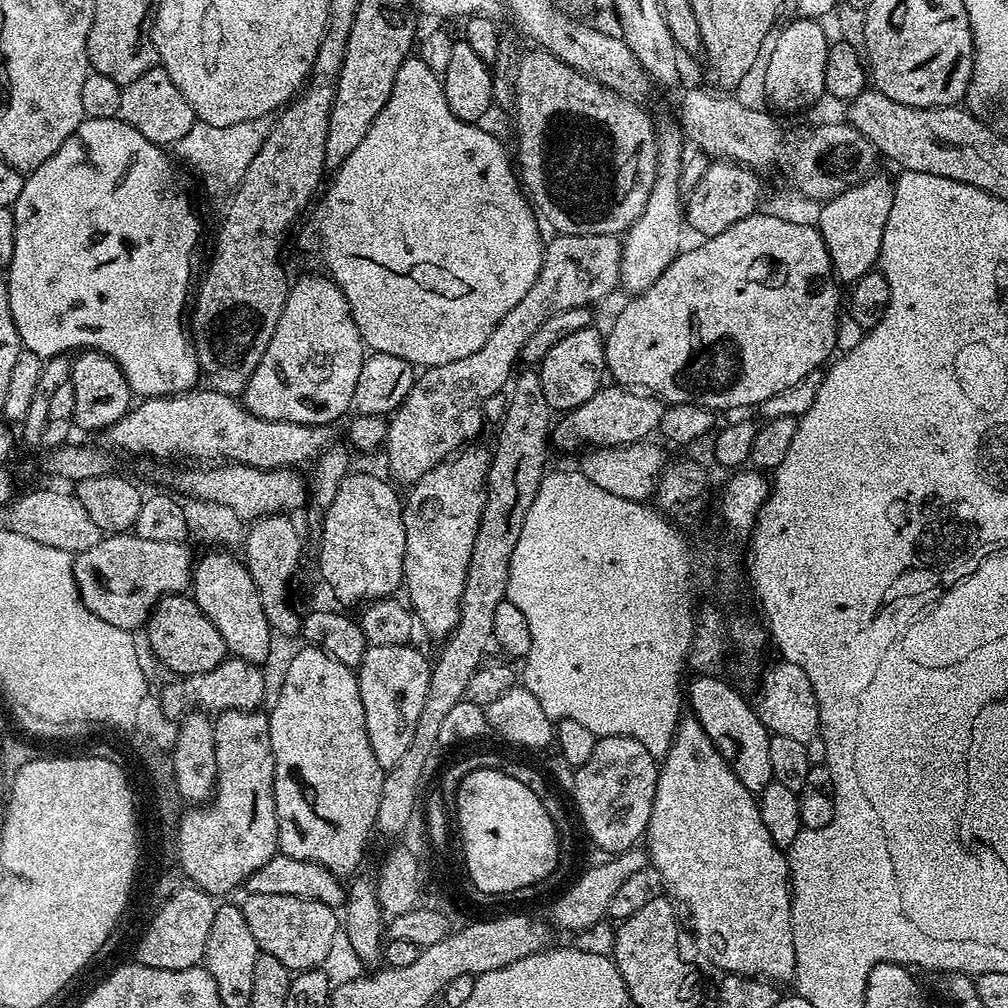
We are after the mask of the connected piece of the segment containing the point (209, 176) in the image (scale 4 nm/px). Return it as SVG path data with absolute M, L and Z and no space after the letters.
M272 116L234 122L234 126L210 126L198 122L174 146L175 159L185 160L200 175L210 195L227 197L235 192L246 170L250 170L250 162L254 162L254 154L262 150L262 142L266 142L273 123Z

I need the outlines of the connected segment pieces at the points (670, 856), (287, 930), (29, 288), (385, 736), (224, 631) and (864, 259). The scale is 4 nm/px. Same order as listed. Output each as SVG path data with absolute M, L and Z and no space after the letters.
M684 718L679 721L670 750L659 761L654 804L646 833L647 840L648 859L651 867L653 869L656 867L656 872L660 875L661 882L664 883L665 889L663 888L663 891L683 911L684 908L688 911L688 916L692 919L692 932L696 935L696 944L708 955L708 960L714 967L721 968L719 971L724 974L754 976L769 982L791 981L795 977L796 955L794 954L794 934L792 933L792 890L785 849L776 844L769 830L763 824L757 797L750 790L746 790L746 786L742 786L742 782L738 782L734 770L729 766L722 753L716 749L716 744L708 737L706 730L702 730L702 726L694 718Z
M246 894L243 899L240 911L261 952L272 954L291 972L323 965L332 939L340 930L337 911L331 905L282 894Z
M94 118L93 120L84 119L82 123L74 130L74 134L70 134L70 138L66 138L66 142L62 142L62 146L54 155L46 162L42 162L42 166L38 166L33 172L27 173L24 185L22 186L22 194L18 194L16 203L12 208L14 214L14 222L16 223L16 233L14 234L14 258L10 262L10 266L6 269L6 279L8 282L8 301L10 302L10 310L12 317L16 323L16 329L20 335L21 345L25 349L32 351L41 358L51 358L69 350L67 348L76 348L75 350L91 350L93 352L101 352L103 356L109 356L112 361L117 364L124 372L126 382L132 387L133 393L140 398L151 398L153 396L175 396L182 392L191 392L197 387L196 376L198 380L198 365L196 362L196 350L190 339L189 333L186 331L186 309L190 304L190 293L194 288L194 280L192 284L192 259L196 256L196 247L200 244L200 220L196 217L196 212L192 209L192 200L188 197L188 192L184 189L184 184L180 180L176 180L176 168L173 157L168 156L163 147L159 144L151 144L146 138L142 138L142 134L138 134L138 130L134 130L134 126L125 124L119 118Z
M411 643L394 646L371 645L358 669L360 697L366 714L366 730L370 746L374 750L374 758L378 758L380 767L385 770L393 768L402 759L402 754L410 750L410 738L414 738L414 726L418 726L418 714L422 714L422 702L426 702L430 660L412 647Z
M218 551L222 552L212 552L195 561L190 596L214 624L233 657L264 666L272 652L274 633L267 622L255 580L248 573L246 564L239 559L236 561L231 551Z
M873 174L821 207L824 209L820 212L818 227L826 242L826 250L832 258L833 271L841 281L861 280L867 272L877 267L882 234L886 230L886 218L890 218L890 206L894 206L893 181L879 174Z

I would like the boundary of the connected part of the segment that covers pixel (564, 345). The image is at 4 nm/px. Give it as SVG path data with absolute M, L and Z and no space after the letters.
M591 326L567 335L562 342L555 343L539 362L538 371L542 378L542 390L546 393L546 402L553 413L567 414L578 406L582 406L582 402L590 402L590 398L594 398L596 391L605 383L604 341L606 336L597 328Z

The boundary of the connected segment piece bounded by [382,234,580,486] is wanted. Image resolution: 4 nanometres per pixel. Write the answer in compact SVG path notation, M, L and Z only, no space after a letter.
M559 234L553 237L553 240L547 241L542 270L534 286L530 286L530 290L526 290L526 298L522 298L522 302L518 302L518 306L514 306L514 310L510 310L510 314L506 314L506 318L498 322L498 326L490 334L490 338L486 338L484 345L474 354L466 354L466 358L458 358L458 362L446 362L433 368L423 369L415 377L408 396L399 408L391 413L387 421L388 435L384 437L382 448L383 451L388 451L388 468L392 471L393 481L401 480L404 486L415 484L443 460L455 456L465 446L471 445L475 441L472 439L479 434L480 427L485 427L486 421L482 408L472 408L472 372L488 372L488 368L496 368L496 372L504 372L508 364L516 368L518 362L513 360L512 356L520 360L521 354L516 348L522 352L520 344L526 345L526 342L533 337L532 320L540 316L540 300L548 300L548 288L552 288L552 276L580 276L580 264L576 264L576 260L580 260L580 240L565 240Z

